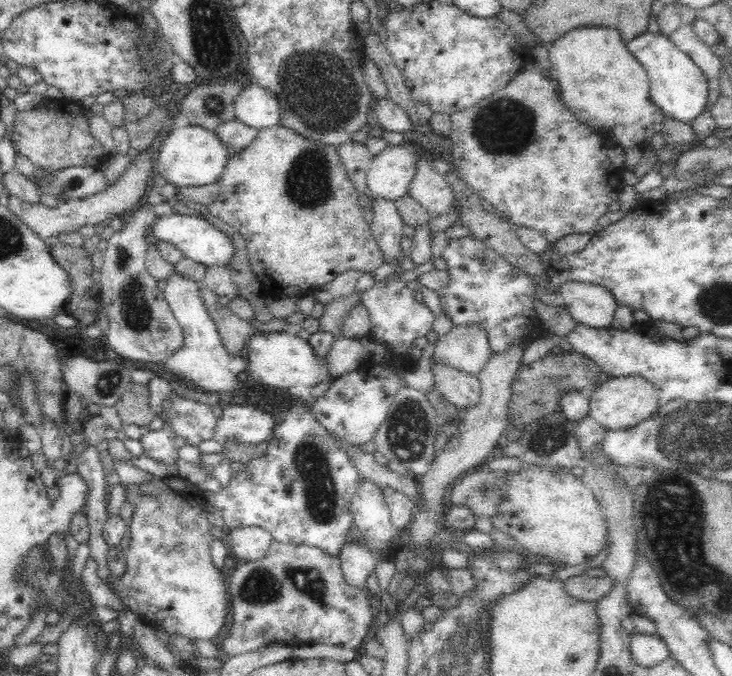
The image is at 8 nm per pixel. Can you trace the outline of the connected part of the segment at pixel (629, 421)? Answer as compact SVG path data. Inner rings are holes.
M642 376L611 378L608 382L599 383L599 388L589 395L589 399L588 414L600 426L610 431L636 426L636 423L652 416L659 405L654 385L646 381Z

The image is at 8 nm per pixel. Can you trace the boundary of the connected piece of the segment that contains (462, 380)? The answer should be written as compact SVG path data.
M431 364L434 373L435 390L444 400L457 409L470 409L478 404L481 397L481 384L476 376L469 376L456 368L445 368L440 364Z

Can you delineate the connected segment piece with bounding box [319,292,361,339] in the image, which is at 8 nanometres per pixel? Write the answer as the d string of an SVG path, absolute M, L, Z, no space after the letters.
M359 292L332 300L328 306L325 306L324 314L319 319L319 331L332 334L335 339L342 336L344 320L346 320L348 312L359 301L361 301L361 294Z

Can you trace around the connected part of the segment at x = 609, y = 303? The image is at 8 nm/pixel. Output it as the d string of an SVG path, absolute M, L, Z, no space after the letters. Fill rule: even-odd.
M568 281L560 286L558 294L563 307L577 324L596 330L611 327L619 305L606 288L592 283Z

